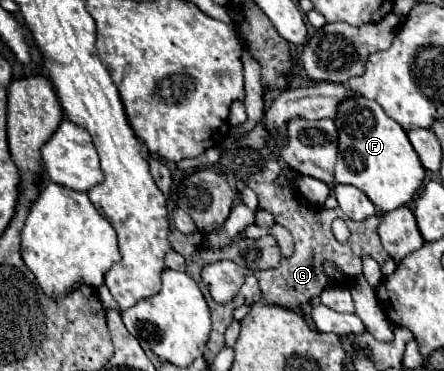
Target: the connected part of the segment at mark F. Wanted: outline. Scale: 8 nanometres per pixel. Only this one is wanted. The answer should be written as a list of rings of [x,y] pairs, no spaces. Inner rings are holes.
[[[363,96],[345,100],[339,106],[335,126],[339,130],[335,184],[351,184],[359,188],[379,212],[397,210],[415,198],[425,180],[425,168],[421,166],[405,130],[397,126],[377,102]]]

